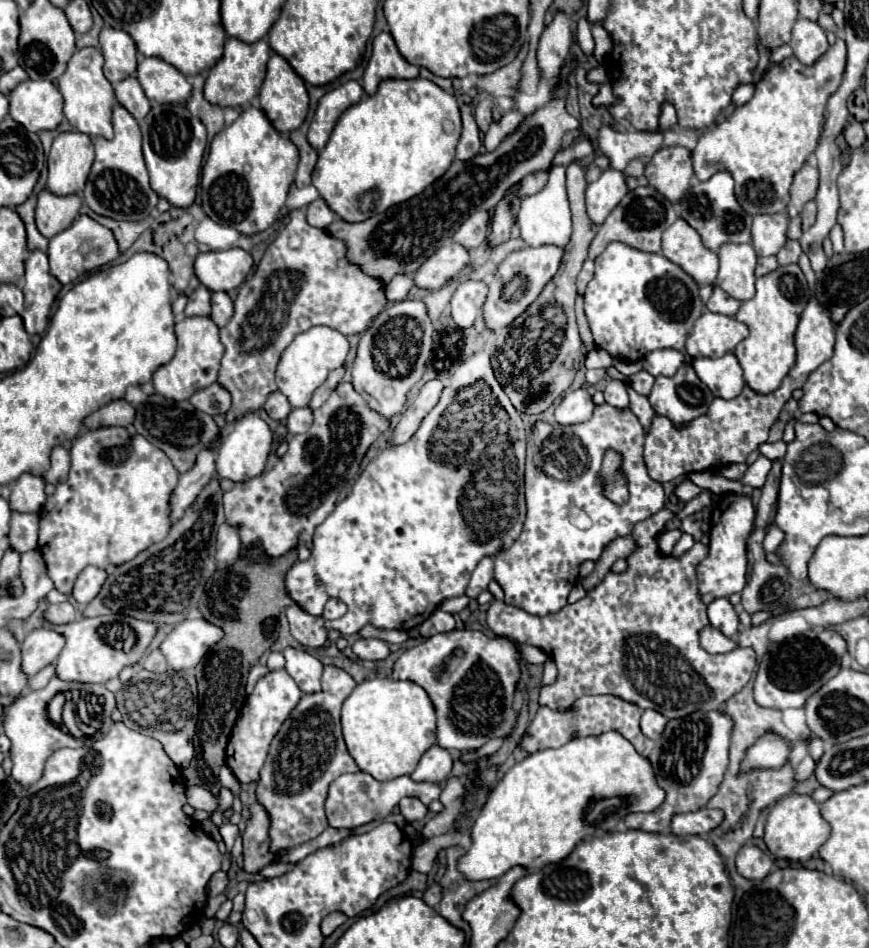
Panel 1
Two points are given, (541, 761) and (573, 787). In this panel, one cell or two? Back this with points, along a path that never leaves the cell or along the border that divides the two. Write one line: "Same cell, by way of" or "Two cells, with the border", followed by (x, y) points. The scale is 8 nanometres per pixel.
Same cell, by way of (559, 774)

